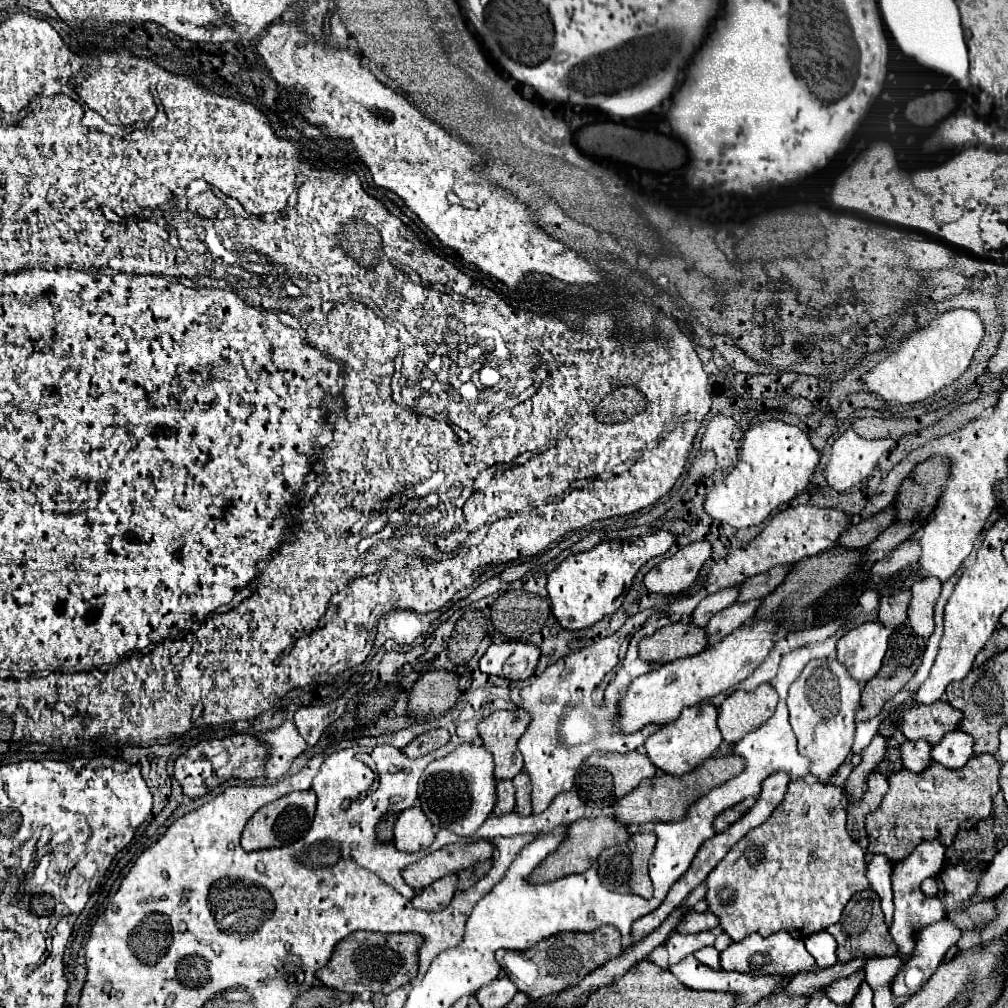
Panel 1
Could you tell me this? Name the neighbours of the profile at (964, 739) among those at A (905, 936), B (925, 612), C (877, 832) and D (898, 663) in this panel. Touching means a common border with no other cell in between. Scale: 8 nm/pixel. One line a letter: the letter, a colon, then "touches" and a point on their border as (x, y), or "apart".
A: apart
B: apart
C: touches (952, 768)
D: apart

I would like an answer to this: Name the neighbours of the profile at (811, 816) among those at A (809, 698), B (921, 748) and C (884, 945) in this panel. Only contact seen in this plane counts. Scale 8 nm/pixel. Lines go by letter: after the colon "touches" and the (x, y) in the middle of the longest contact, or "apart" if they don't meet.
A: touches (823, 782)
B: apart
C: touches (845, 906)

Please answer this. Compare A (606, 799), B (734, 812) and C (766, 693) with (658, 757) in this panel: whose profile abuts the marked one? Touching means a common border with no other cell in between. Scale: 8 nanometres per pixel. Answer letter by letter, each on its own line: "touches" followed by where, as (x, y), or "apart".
A: touches (649, 758)
B: apart
C: touches (717, 724)

